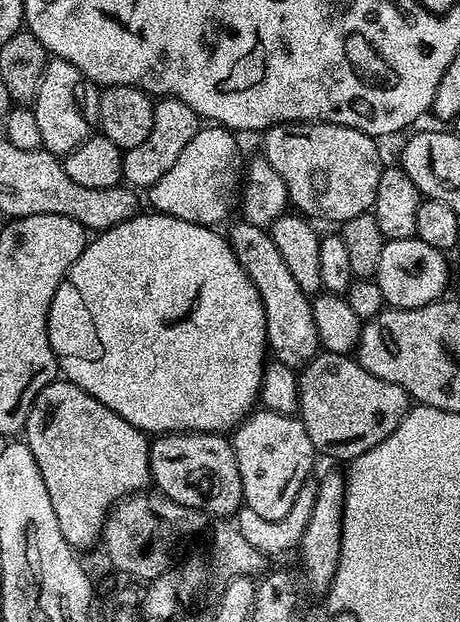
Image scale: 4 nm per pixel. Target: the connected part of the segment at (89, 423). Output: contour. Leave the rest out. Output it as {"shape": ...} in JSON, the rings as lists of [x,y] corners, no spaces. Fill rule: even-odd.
{"shape":[[[54,381],[50,385],[46,385],[46,389],[42,389],[42,393],[38,393],[38,397],[32,403],[22,435],[28,444],[30,453],[34,453],[34,461],[38,461],[38,469],[42,472],[42,481],[46,481],[46,493],[50,493],[50,505],[54,505],[54,517],[58,517],[58,529],[62,529],[62,537],[66,537],[66,541],[73,549],[92,547],[95,543],[97,546],[101,542],[101,531],[104,527],[104,522],[107,521],[110,510],[121,499],[143,492],[145,490],[143,487],[152,483],[150,453],[148,452],[150,446],[149,436],[145,432],[139,431],[130,421],[126,421],[123,415],[114,413],[109,407],[102,405],[102,401],[96,399],[92,392],[84,391],[74,383]]]}

